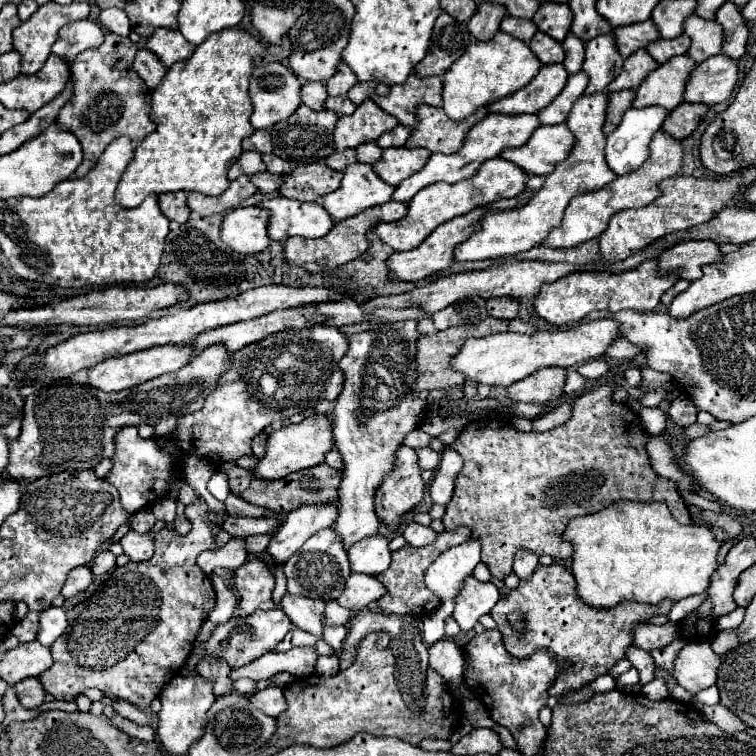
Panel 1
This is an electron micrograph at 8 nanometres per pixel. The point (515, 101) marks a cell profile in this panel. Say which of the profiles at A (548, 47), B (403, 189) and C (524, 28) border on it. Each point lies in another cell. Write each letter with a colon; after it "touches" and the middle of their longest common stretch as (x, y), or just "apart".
A: touches (552, 63)
B: touches (512, 114)
C: apart

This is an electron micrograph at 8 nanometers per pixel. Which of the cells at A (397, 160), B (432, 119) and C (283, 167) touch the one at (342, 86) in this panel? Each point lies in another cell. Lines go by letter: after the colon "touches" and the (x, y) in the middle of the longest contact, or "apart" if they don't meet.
A: apart
B: apart
C: apart

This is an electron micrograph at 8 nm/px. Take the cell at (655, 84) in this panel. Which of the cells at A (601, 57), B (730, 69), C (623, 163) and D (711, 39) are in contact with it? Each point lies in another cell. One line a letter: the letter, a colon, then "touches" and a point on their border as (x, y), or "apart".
A: apart
B: touches (685, 81)
C: touches (651, 105)
D: touches (689, 58)

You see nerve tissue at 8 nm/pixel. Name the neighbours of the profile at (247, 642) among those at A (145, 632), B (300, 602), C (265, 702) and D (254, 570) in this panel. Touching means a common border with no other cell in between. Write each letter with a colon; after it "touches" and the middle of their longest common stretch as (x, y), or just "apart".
A: touches (193, 646)
B: touches (286, 615)
C: apart
D: touches (260, 610)

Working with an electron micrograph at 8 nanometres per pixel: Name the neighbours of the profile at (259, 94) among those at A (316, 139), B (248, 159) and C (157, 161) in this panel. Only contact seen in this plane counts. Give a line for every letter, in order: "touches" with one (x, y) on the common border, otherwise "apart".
A: touches (287, 118)
B: apart
C: touches (250, 100)

